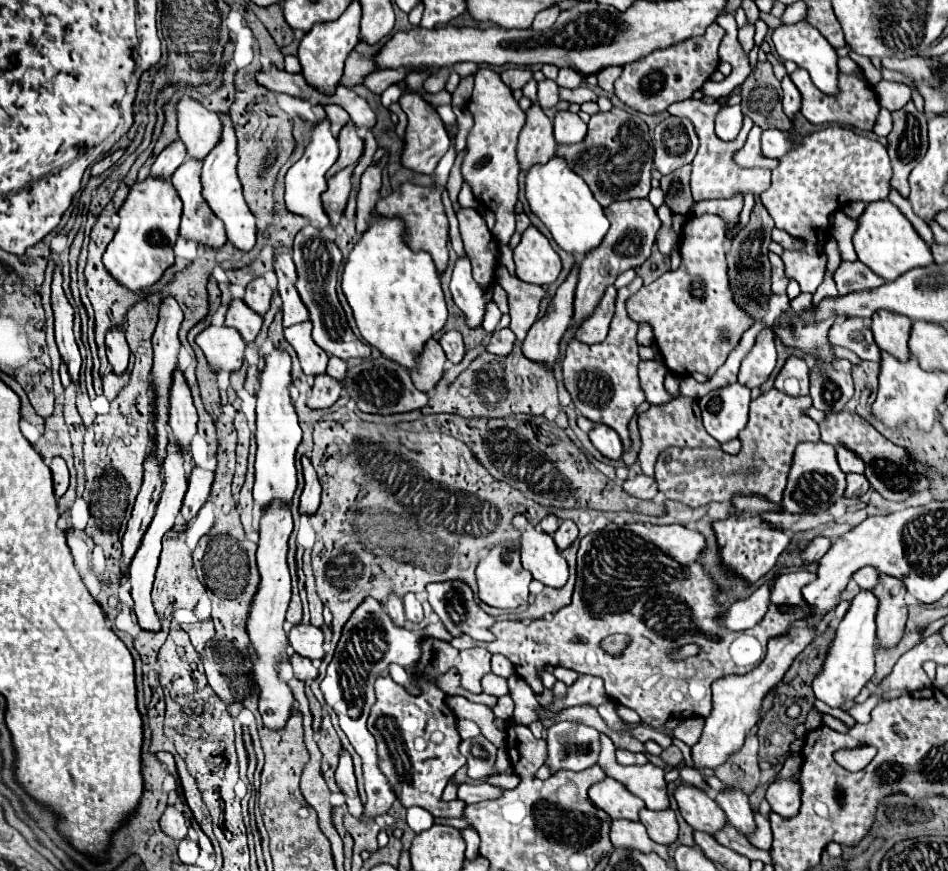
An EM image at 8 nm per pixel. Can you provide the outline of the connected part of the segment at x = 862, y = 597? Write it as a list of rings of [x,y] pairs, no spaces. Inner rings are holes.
[[[860,591],[852,603],[844,619],[836,629],[836,639],[830,645],[828,657],[824,661],[822,671],[812,681],[812,689],[816,699],[830,707],[842,707],[846,703],[846,695],[858,695],[860,689],[874,675],[874,645],[876,645],[876,611],[878,597],[872,591]]]

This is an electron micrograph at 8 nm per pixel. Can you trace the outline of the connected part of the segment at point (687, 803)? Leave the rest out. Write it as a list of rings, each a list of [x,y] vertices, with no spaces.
[[[680,785],[674,793],[674,799],[678,801],[684,821],[694,831],[704,831],[708,835],[714,835],[728,823],[720,805],[698,787]]]

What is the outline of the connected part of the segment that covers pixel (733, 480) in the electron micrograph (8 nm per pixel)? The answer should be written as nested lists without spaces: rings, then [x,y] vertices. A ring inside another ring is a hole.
[[[770,389],[762,393],[758,399],[750,403],[750,421],[740,431],[742,449],[738,455],[728,455],[722,449],[680,449],[670,447],[666,449],[656,463],[656,483],[658,489],[666,495],[666,499],[680,501],[688,507],[702,507],[710,501],[728,501],[734,493],[760,493],[774,503],[782,501],[782,493],[786,487],[786,477],[790,473],[790,465],[794,459],[794,449],[802,441],[820,441],[820,427],[812,421],[804,411],[812,407],[810,395],[806,397],[790,397],[778,389]]]

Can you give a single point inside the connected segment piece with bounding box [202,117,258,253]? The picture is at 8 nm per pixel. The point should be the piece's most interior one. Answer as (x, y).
(221, 189)

